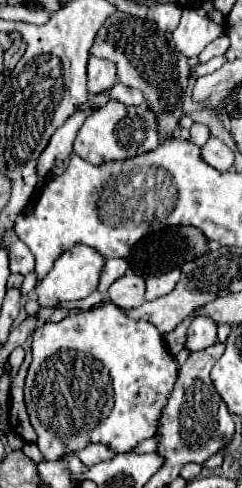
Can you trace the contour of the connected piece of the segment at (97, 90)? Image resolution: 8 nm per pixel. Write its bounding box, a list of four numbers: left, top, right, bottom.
[87,56,117,94]

